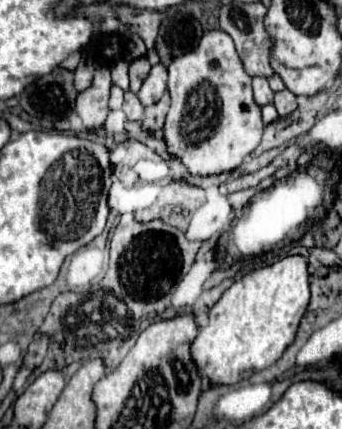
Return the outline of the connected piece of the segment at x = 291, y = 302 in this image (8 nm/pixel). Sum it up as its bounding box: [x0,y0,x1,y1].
[190,256,310,386]

